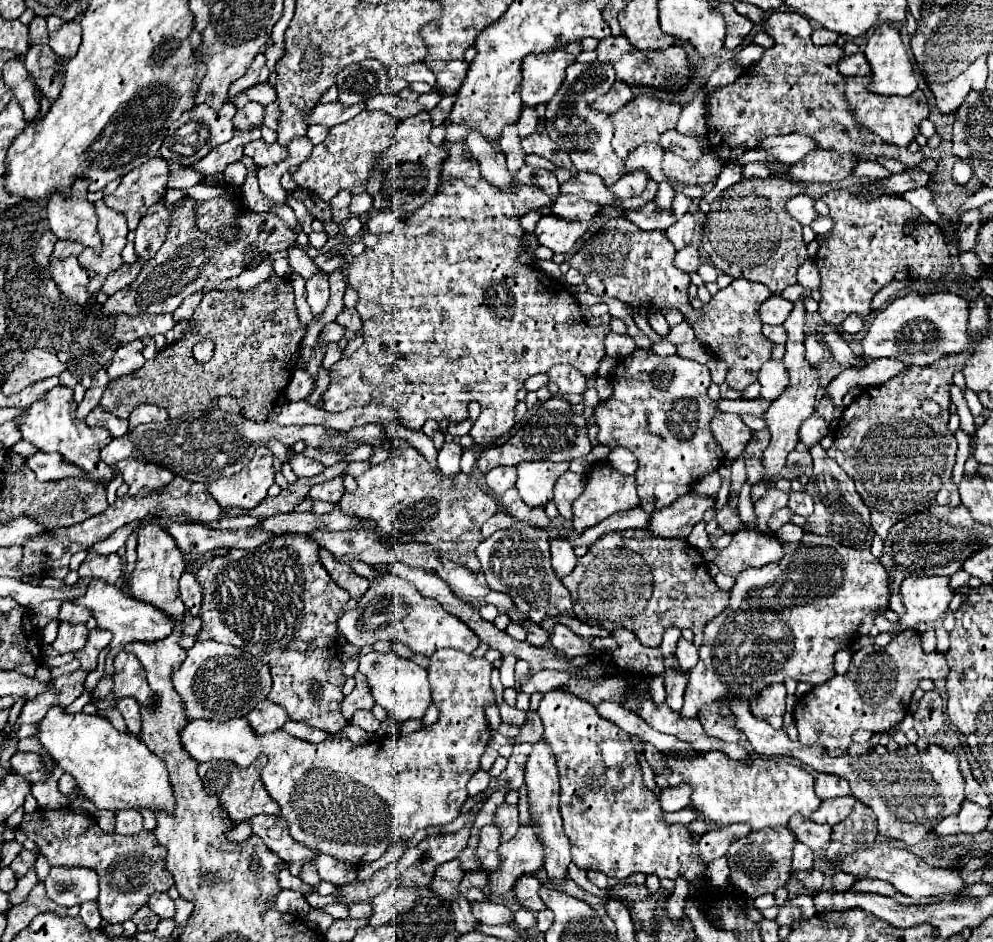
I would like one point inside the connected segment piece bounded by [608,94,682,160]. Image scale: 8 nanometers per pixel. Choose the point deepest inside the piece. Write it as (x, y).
(643, 119)

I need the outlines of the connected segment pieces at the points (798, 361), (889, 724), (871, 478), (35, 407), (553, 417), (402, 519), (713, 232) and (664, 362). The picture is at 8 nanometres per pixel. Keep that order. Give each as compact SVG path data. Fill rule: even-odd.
M798 298L794 302L794 310L790 312L790 316L784 320L784 328L788 332L788 340L786 340L786 356L784 356L784 366L788 368L788 376L790 376L790 384L786 386L786 390L770 404L768 412L764 414L768 430L772 434L770 446L764 452L764 466L766 466L766 476L764 482L770 482L772 478L776 478L780 474L780 470L786 464L786 456L794 450L794 446L798 444L798 428L800 424L814 412L816 406L816 394L818 394L818 370L808 364L806 360L806 350L804 350L804 322L806 322L806 310L804 310L804 298Z
M906 630L906 642L896 640L886 648L864 646L854 652L846 678L834 676L828 684L814 686L796 702L794 724L800 744L822 744L828 756L838 758L848 754L852 734L856 730L888 732L908 714L912 692L922 678L938 680L948 676L948 664L940 652L930 656L922 652L920 632Z
M949 354L930 366L908 366L904 372L896 374L888 382L872 388L864 388L854 402L844 408L834 444L826 450L826 454L838 462L838 466L854 480L858 494L870 510L872 528L880 538L886 538L888 528L896 520L904 520L912 512L922 512L930 506L958 506L958 486L952 480L952 466L956 456L956 438L954 434L946 434L948 424L948 406L950 406L950 386L954 372L961 371L970 354ZM924 398L932 398L940 404L942 412L938 418L928 418L920 410L920 402Z
M66 386L52 388L42 398L38 398L32 406L28 406L22 412L22 416L18 416L18 428L22 432L22 438L32 442L40 452L62 454L68 462L84 468L90 474L90 478L94 478L102 484L108 484L112 480L114 472L106 462L102 462L100 448L104 444L108 444L108 440L112 440L112 434L106 428L98 428L98 426L92 428L84 420L78 420L76 408L78 408L78 404L74 402L70 388L66 388Z
M550 398L546 400L538 412L532 414L532 418L502 446L490 446L486 448L480 458L476 460L476 466L482 474L490 472L496 466L516 466L524 460L552 460L552 462L562 462L562 460L574 460L574 458L586 458L588 452L592 450L592 444L588 440L588 430L586 430L586 418L580 414L574 414L570 410L570 402L562 398Z
M400 440L396 448L388 448L388 458L382 464L366 470L356 482L356 492L344 494L338 502L342 512L368 516L376 520L386 536L400 542L428 544L438 552L442 562L454 562L472 572L480 572L480 562L476 558L476 546L484 540L480 528L494 512L498 512L498 506L466 474L460 472L460 480L454 482L436 480L426 458L406 440ZM468 496L474 496L474 500Z
M750 178L740 180L738 184L724 190L712 204L710 212L706 214L702 236L702 246L710 254L714 266L720 272L728 274L730 278L746 278L752 282L762 282L774 294L782 292L790 284L796 284L796 270L808 258L808 252L802 238L802 224L786 214L784 204L788 198L802 192L806 190L788 178Z
M636 348L630 356L626 356L616 366L616 372L612 376L614 394L606 402L600 402L594 408L598 442L612 450L628 448L638 458L638 470L634 476L636 476L636 488L642 502L642 510L646 514L668 508L680 496L688 494L696 480L700 480L708 472L718 470L720 464L724 462L724 452L720 444L714 440L708 426L708 422L716 414L716 404L706 394L710 382L712 382L710 372L704 364L680 356L662 358L656 356L652 350Z

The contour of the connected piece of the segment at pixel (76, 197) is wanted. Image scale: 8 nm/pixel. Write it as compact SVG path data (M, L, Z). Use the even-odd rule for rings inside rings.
M76 178L72 182L70 198L52 196L48 200L48 222L58 240L74 240L90 246L94 254L100 254L102 240L98 234L98 220L86 194L88 182L84 178Z

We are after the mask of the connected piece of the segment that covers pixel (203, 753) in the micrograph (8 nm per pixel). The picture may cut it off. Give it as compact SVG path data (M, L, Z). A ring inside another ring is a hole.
M452 648L436 650L430 656L428 676L432 700L440 710L440 718L428 730L418 730L410 736L380 738L362 746L354 746L346 738L326 738L320 744L310 744L290 738L282 730L256 736L244 718L236 718L228 722L190 720L180 730L180 742L196 762L230 760L246 768L258 754L268 756L268 764L262 770L262 782L272 800L282 808L280 816L284 816L292 838L316 852L330 854L340 862L360 868L378 860L394 842L406 840L418 830L428 830L430 826L450 824L460 816L462 804L468 796L466 784L474 770L480 768L480 758L490 740L486 708L496 704L490 686L490 670L492 664L486 658L474 658L472 654L456 652Z

